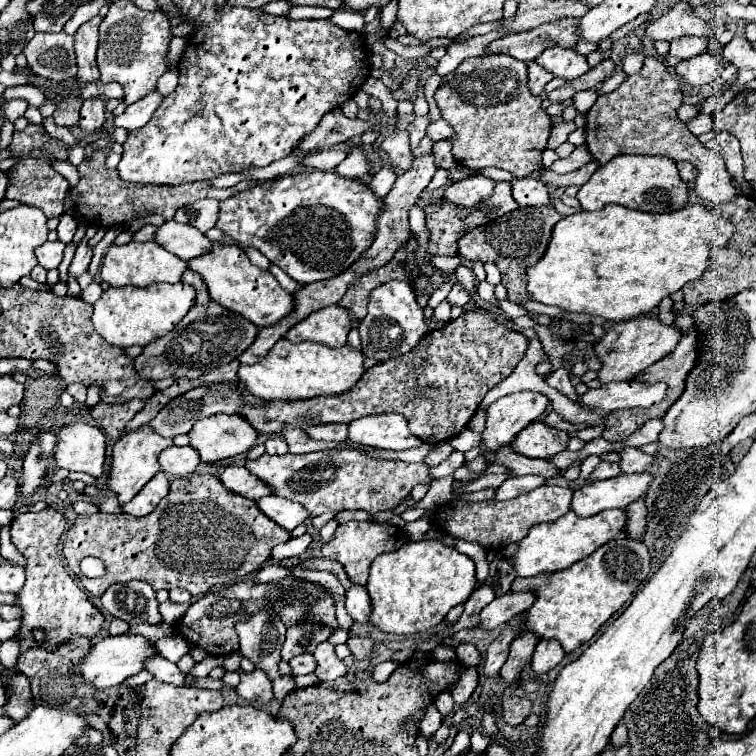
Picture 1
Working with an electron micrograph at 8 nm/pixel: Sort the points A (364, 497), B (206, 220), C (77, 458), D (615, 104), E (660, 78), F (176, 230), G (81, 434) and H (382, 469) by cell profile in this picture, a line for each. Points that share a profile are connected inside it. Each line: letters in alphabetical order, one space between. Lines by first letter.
A H
B
C G
D E
F

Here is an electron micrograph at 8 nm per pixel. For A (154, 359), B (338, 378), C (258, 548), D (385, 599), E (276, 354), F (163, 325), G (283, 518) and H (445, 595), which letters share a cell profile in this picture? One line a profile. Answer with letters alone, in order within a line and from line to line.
A
B E
C
D H
F
G

